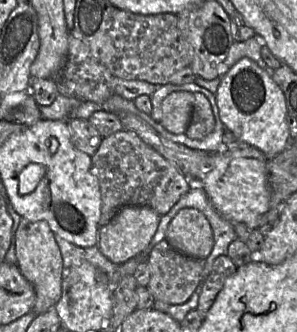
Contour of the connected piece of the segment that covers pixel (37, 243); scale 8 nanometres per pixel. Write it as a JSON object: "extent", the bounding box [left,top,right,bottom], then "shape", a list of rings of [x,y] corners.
{"extent":[16,217,63,315],"shape":[[[21,217],[16,231],[16,257],[18,269],[35,291],[32,311],[38,315],[46,313],[62,295],[63,261],[54,233],[45,221],[30,221]]]}

